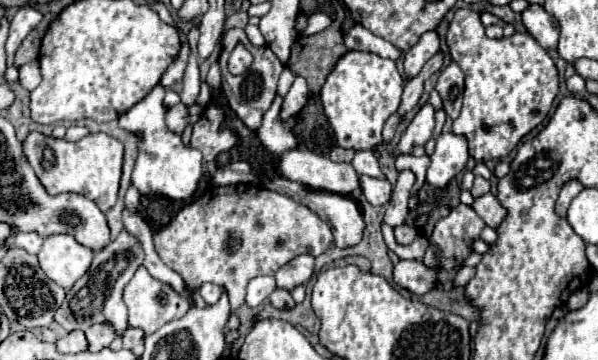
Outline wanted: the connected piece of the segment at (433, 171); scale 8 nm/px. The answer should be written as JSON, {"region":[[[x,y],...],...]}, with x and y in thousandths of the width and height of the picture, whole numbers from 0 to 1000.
{"region":[[[759,367],[736,372],[729,383],[729,417],[722,428],[722,456],[712,478],[712,506],[732,522],[742,522],[753,494],[776,472],[783,450],[783,389]]]}

